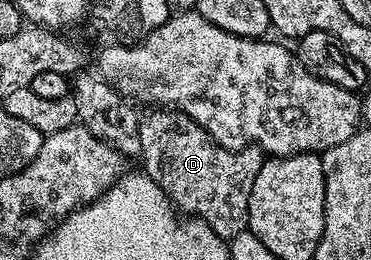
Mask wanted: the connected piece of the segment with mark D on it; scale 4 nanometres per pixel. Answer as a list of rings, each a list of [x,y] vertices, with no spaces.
[[[156,106],[149,112],[152,112],[149,116],[144,114],[140,118],[140,156],[144,160],[142,168],[150,179],[158,182],[158,186],[172,201],[172,207],[185,217],[206,222],[206,226],[210,226],[210,230],[214,230],[214,234],[218,234],[223,240],[230,241],[240,231],[247,229],[250,190],[254,190],[254,178],[258,178],[258,170],[262,170],[265,153],[255,146],[235,150],[224,148],[213,142],[206,130],[198,126],[198,122],[175,108]]]

